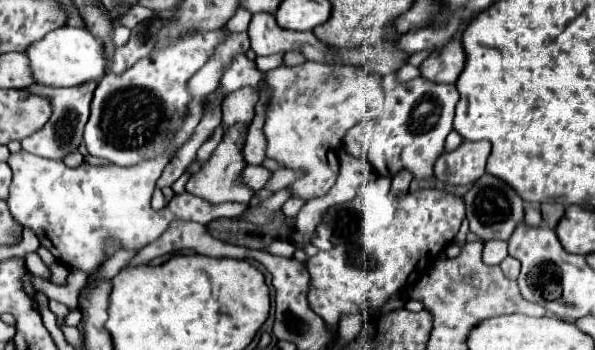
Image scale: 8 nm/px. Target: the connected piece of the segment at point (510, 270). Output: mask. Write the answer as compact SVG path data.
M507 256L507 258L499 264L499 268L503 270L503 274L505 274L509 280L517 280L517 276L519 276L519 260Z

